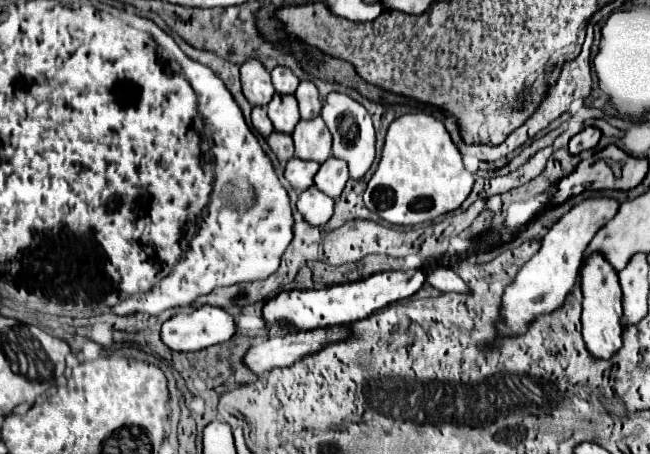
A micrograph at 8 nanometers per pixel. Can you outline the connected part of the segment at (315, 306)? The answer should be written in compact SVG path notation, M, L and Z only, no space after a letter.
M407 269L407 271L383 271L373 273L367 279L353 283L337 283L333 287L323 287L319 291L283 291L275 299L269 299L263 307L263 317L267 327L277 319L289 319L297 329L317 329L317 327L333 327L333 325L349 325L361 319L367 319L373 311L379 311L391 303L407 299L415 295L427 281L427 269Z

